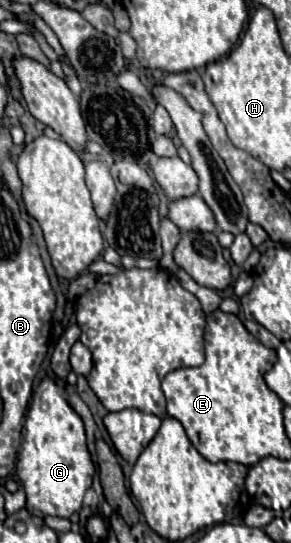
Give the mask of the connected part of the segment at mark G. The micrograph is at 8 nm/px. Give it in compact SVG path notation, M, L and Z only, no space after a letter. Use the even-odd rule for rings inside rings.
M44 378L32 394L26 422L24 422L24 438L22 438L22 446L18 452L16 470L18 470L20 484L26 492L26 510L30 514L36 514L38 518L44 518L44 516L70 518L74 512L80 512L84 494L92 486L92 478L94 478L96 470L94 470L92 458L86 448L82 418L70 408L70 404L64 400L60 388L56 386L56 382L52 378Z

